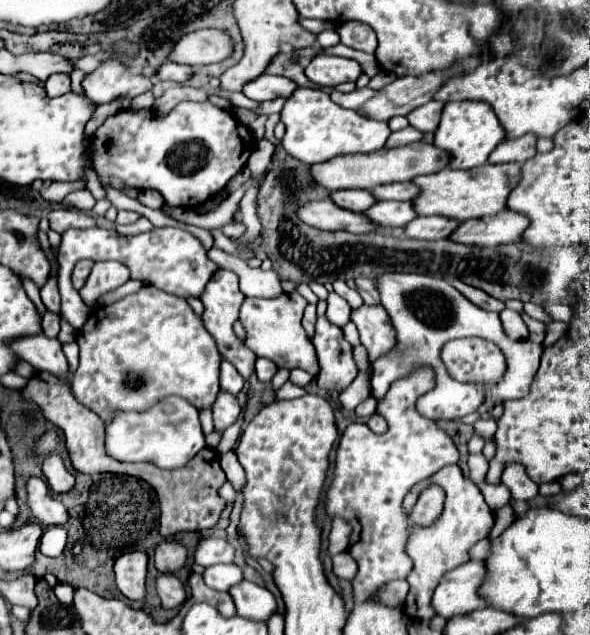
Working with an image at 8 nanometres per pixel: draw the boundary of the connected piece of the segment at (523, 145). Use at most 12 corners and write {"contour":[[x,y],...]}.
{"contour":[[536,134],[504,138],[490,164],[526,162],[536,154]]}

